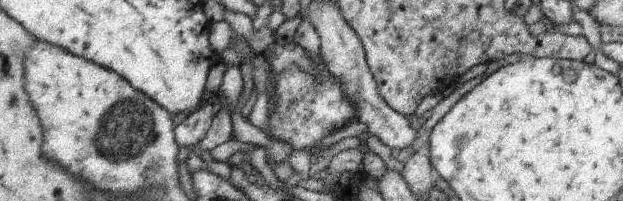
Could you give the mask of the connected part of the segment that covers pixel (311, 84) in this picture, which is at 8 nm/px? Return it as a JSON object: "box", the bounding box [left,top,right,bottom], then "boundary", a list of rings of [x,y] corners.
{"box":[269,65,359,155],"boundary":[[[291,65],[286,70],[279,73],[278,81],[279,100],[274,114],[269,113],[270,126],[272,134],[276,139],[293,142],[296,149],[303,149],[303,147],[311,147],[310,155],[320,148],[327,148],[329,146],[321,146],[321,141],[325,137],[331,136],[336,131],[343,129],[346,125],[353,121],[359,121],[356,115],[356,109],[350,97],[342,88],[342,83],[333,76],[332,73],[324,75],[323,72],[318,76],[313,76],[311,73],[301,71],[298,66]]]}

